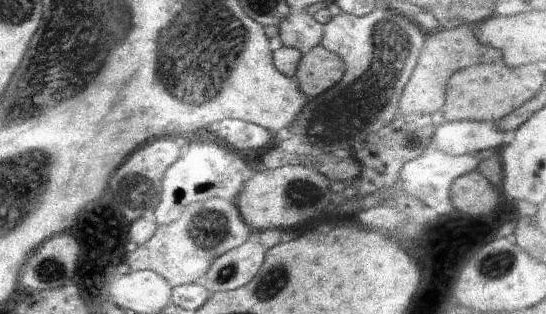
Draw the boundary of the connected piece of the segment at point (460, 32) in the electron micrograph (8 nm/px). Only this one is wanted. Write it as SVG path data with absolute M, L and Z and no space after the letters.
M467 25L463 27L455 27L455 29L447 29L447 31L437 31L433 33L425 47L423 53L419 57L419 63L401 95L399 101L399 114L409 115L409 113L419 113L419 115L429 115L435 109L441 109L443 101L445 101L445 87L447 87L447 79L467 67L467 65L479 65L479 63L491 63L501 59L501 51L493 49L493 47L483 47L477 37L469 31Z

